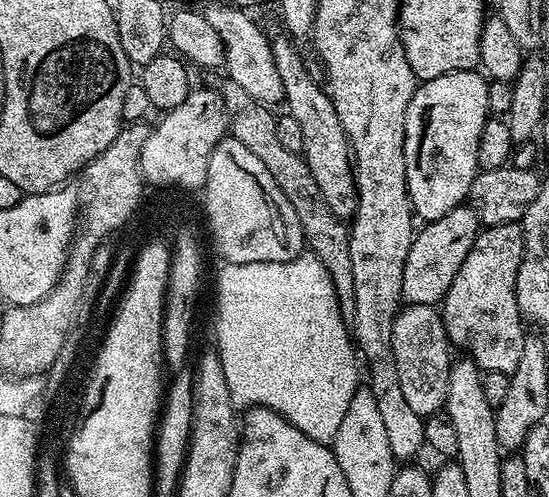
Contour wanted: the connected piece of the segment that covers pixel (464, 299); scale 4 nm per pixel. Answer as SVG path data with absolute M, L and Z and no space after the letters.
M519 223L494 224L485 227L474 242L472 252L466 254L466 262L462 262L462 270L454 274L454 282L450 290L444 295L442 315L448 339L457 349L465 348L468 351L465 353L480 367L481 373L497 372L501 378L507 378L514 370L518 370L518 361L526 335L526 321L520 315L516 297L516 279L523 257L524 229Z

